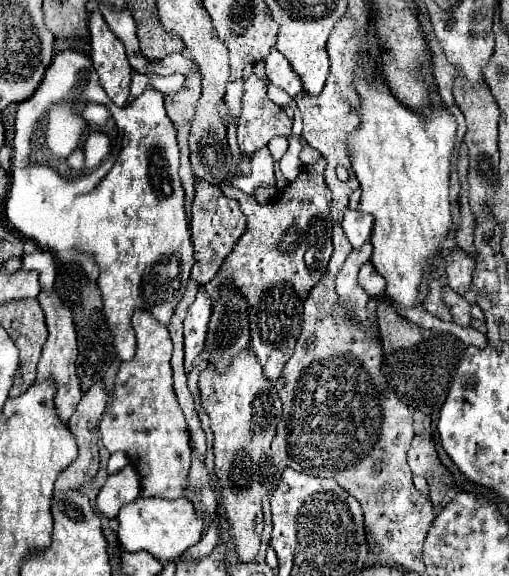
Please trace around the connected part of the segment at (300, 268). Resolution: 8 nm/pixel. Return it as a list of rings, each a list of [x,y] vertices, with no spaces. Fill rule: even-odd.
[[[242,78],[230,82],[228,88],[226,88],[226,96],[224,96],[224,100],[228,102],[233,117],[230,126],[227,127],[227,142],[232,154],[232,165],[220,188],[226,196],[236,198],[240,202],[242,212],[246,214],[246,220],[248,220],[248,230],[238,240],[238,244],[234,246],[230,256],[224,260],[224,264],[222,264],[220,272],[216,274],[216,278],[210,280],[208,284],[204,284],[202,290],[210,298],[212,304],[216,304],[216,300],[218,300],[222,282],[226,282],[226,286],[234,284],[234,288],[242,294],[242,298],[246,300],[248,318],[250,318],[250,332],[252,332],[250,334],[250,348],[258,356],[258,360],[260,360],[266,376],[270,378],[270,382],[274,382],[276,378],[280,378],[286,360],[292,356],[296,338],[300,334],[304,300],[306,300],[308,292],[312,290],[312,286],[324,274],[326,264],[328,264],[328,260],[332,256],[332,250],[334,250],[332,248],[332,216],[330,216],[330,200],[332,200],[332,196],[330,196],[330,190],[324,184],[324,176],[322,176],[322,172],[324,172],[324,158],[322,156],[318,158],[318,162],[314,162],[310,166],[304,166],[302,172],[298,174],[298,178],[294,182],[290,182],[286,186],[286,190],[278,192],[278,196],[274,196],[272,202],[262,204],[262,206],[256,204],[256,200],[252,196],[246,196],[242,190],[238,190],[238,188],[234,188],[230,184],[230,178],[235,175],[240,160],[240,150],[237,144],[237,122],[238,116],[240,116],[240,100],[242,100],[242,92],[244,92],[242,86],[244,86]]]

